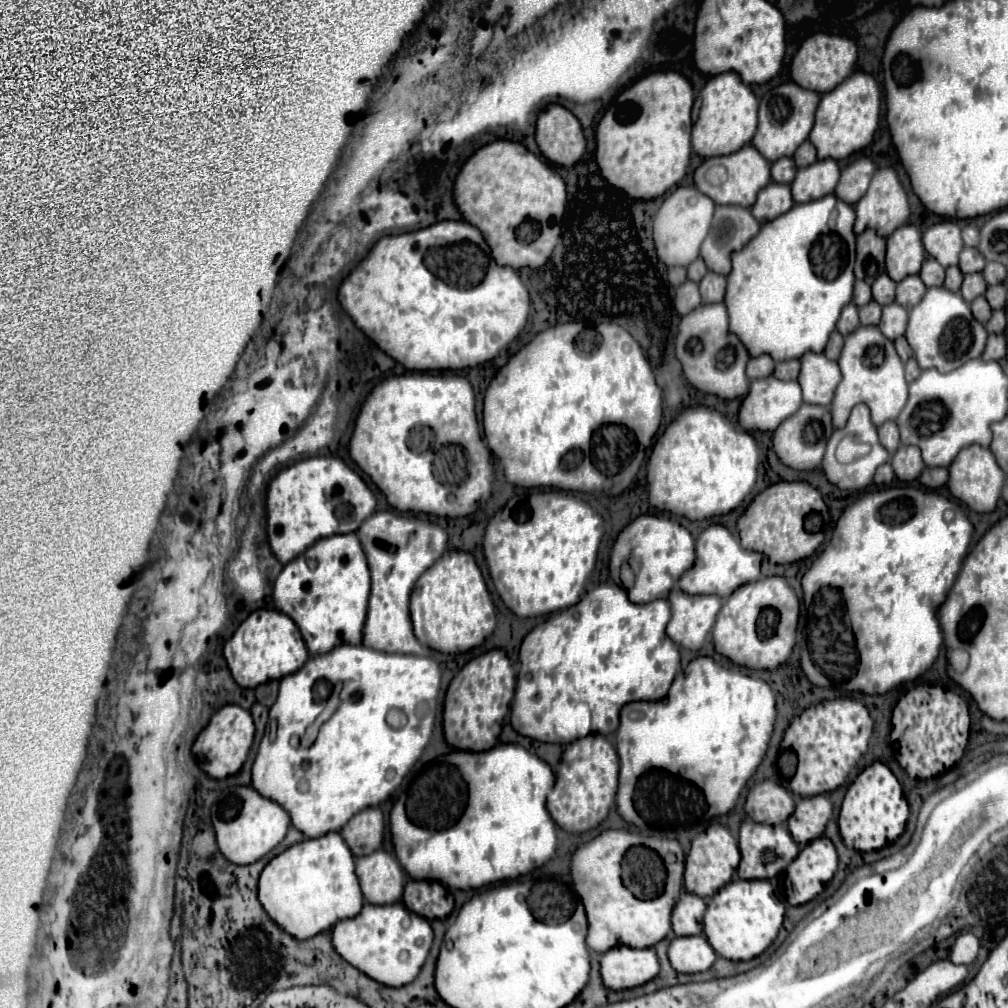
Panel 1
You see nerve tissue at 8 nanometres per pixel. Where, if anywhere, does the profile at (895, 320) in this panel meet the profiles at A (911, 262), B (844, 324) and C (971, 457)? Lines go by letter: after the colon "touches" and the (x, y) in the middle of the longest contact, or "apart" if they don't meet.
A: apart
B: apart
C: apart

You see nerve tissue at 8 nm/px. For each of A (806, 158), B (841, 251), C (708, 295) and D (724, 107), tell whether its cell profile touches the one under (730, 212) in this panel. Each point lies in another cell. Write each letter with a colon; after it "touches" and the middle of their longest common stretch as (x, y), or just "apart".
A: apart
B: touches (740, 249)
C: touches (720, 273)
D: apart

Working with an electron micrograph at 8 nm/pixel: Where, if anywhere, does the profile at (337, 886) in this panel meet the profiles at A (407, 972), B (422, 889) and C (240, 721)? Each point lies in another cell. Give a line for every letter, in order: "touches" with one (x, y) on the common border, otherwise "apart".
A: touches (348, 917)
B: apart
C: apart

